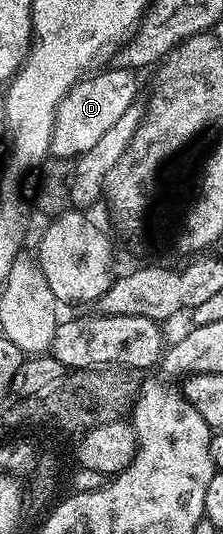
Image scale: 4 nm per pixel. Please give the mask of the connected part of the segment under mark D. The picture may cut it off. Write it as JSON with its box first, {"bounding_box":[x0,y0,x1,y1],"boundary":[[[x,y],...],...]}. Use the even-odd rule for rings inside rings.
{"bounding_box":[51,65,139,159],"boundary":[[[118,65],[112,67],[112,71],[103,69],[90,77],[80,79],[73,90],[59,103],[51,138],[52,156],[71,159],[83,155],[93,148],[93,145],[97,144],[97,141],[112,129],[113,125],[124,116],[125,111],[135,103],[139,95],[139,83],[135,80],[136,72]]]}

